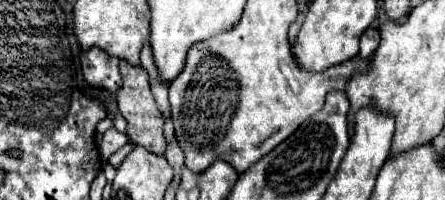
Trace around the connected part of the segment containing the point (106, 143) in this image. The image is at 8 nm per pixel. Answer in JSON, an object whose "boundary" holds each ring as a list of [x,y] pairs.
{"boundary":[[[110,127],[110,129],[104,133],[104,139],[102,139],[102,143],[100,143],[100,155],[102,155],[102,159],[108,161],[108,157],[110,157],[112,153],[116,153],[120,147],[124,147],[126,143],[128,143],[126,135],[120,133],[120,131],[116,131],[116,127]]]}

